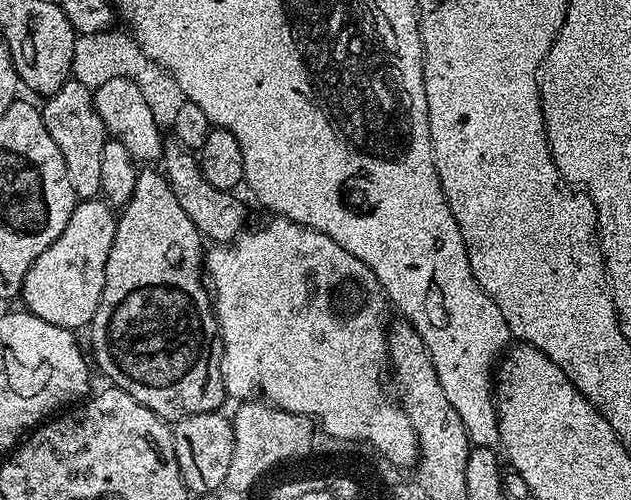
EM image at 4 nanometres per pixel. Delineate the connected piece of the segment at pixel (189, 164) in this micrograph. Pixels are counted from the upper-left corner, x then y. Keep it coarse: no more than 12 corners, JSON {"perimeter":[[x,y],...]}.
{"perimeter":[[163,146],[163,173],[202,239],[228,244],[246,229],[236,193],[203,176],[194,151]]}

